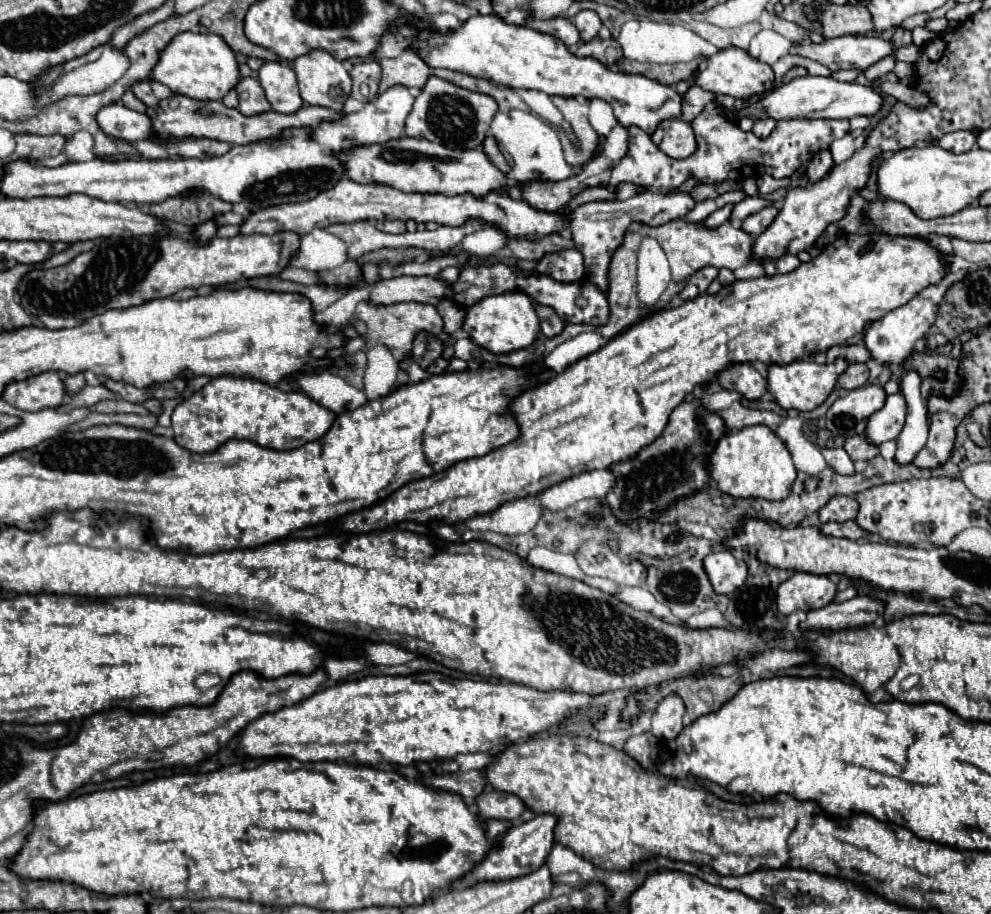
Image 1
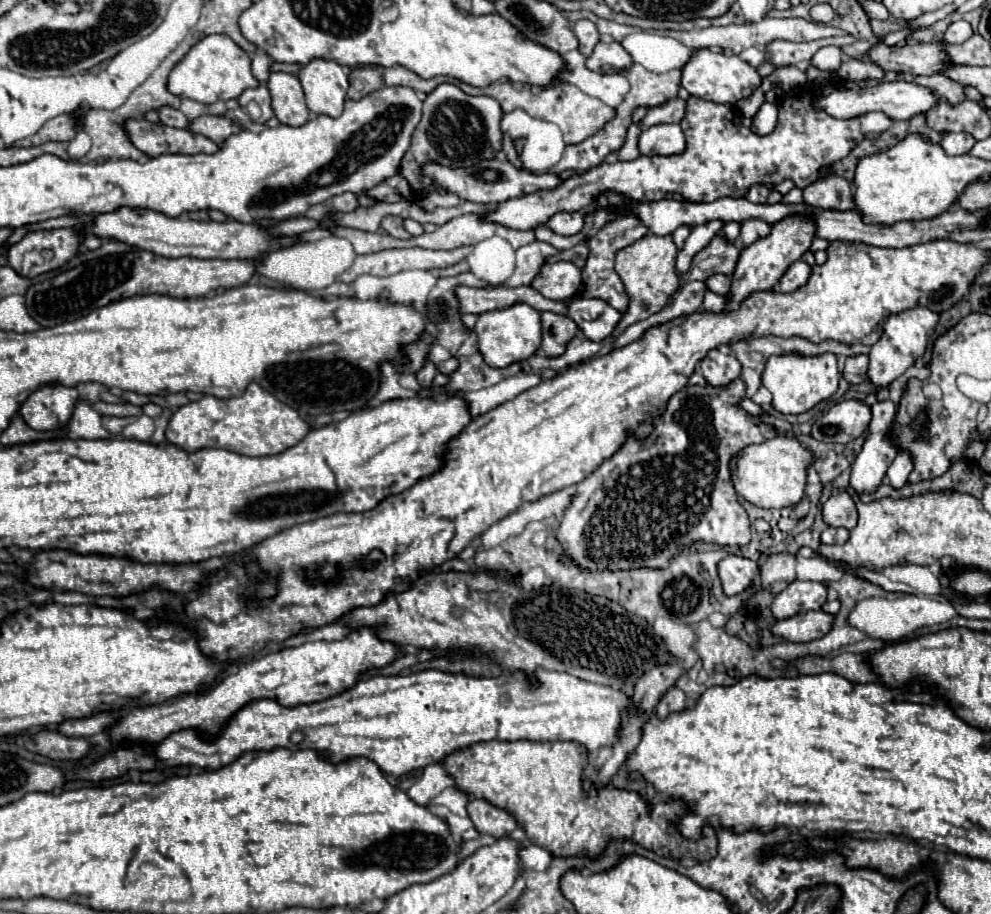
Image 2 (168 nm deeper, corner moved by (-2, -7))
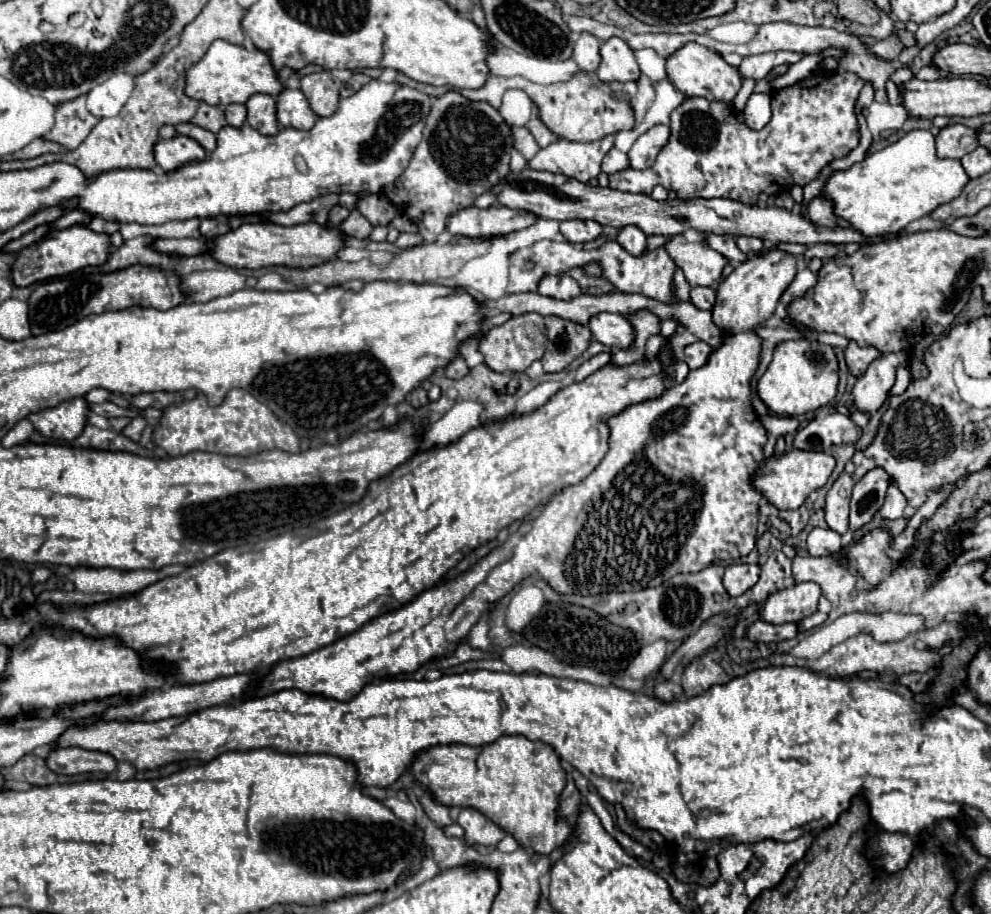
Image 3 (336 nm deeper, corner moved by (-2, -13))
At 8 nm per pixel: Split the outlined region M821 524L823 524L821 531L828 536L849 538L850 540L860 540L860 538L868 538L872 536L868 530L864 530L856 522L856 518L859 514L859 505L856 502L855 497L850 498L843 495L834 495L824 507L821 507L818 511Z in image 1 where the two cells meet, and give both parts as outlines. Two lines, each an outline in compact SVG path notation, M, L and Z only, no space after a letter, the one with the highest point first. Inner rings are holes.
M834 495L824 507L819 509L818 513L821 524L856 521L859 514L859 505L855 497Z
M856 521L827 522L827 524L823 524L821 531L828 536L849 538L850 540L860 540L860 538L872 536L872 533L864 530Z

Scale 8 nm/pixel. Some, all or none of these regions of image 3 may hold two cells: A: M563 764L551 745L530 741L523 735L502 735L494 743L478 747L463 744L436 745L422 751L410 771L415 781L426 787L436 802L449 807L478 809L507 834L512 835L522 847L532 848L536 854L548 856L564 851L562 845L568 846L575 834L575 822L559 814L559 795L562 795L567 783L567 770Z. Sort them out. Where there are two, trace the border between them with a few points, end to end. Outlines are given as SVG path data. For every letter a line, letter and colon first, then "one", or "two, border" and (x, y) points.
A: one

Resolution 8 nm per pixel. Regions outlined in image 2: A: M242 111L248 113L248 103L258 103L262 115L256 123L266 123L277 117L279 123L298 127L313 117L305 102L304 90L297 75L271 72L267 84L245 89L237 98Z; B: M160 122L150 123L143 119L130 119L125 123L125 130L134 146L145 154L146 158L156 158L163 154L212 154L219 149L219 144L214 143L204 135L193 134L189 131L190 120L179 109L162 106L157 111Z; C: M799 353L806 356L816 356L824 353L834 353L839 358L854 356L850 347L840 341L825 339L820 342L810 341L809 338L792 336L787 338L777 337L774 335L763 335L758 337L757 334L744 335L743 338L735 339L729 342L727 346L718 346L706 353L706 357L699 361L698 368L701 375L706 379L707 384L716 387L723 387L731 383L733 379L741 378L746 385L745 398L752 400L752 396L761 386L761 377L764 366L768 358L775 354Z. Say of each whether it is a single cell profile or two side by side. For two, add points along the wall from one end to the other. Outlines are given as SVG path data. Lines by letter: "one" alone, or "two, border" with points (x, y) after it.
A: two, border (267, 84), (270, 105), (275, 116)
B: two, border (160, 122), (177, 128), (188, 128)
C: two, border (727, 346), (741, 366), (741, 377)

